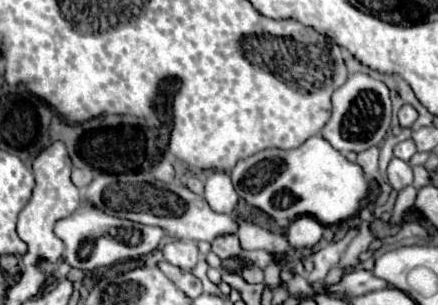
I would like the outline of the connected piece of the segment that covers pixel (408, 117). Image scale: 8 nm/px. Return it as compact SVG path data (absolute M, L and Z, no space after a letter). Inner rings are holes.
M405 104L399 110L399 124L405 128L405 126L411 126L415 120L417 120L417 110L411 104Z

